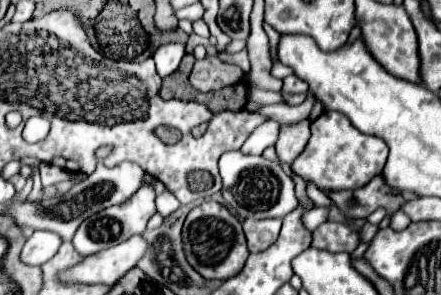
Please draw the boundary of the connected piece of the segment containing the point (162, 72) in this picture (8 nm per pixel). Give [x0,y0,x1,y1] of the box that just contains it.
[154,43,186,77]

